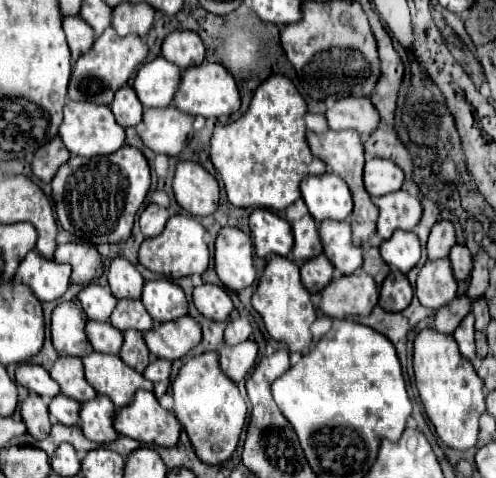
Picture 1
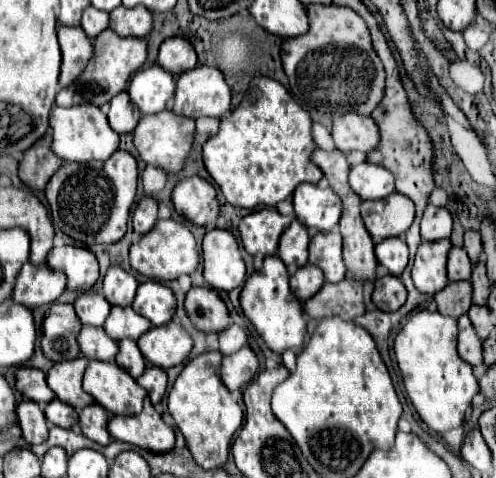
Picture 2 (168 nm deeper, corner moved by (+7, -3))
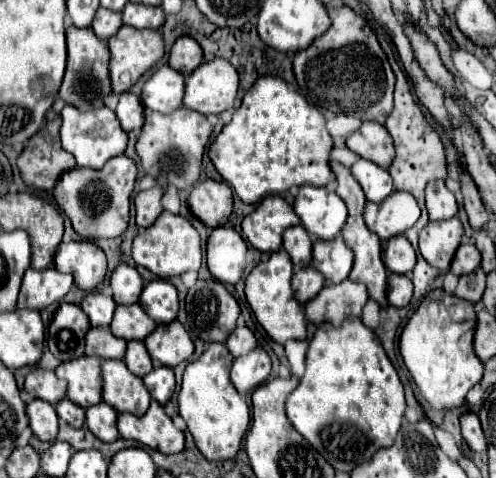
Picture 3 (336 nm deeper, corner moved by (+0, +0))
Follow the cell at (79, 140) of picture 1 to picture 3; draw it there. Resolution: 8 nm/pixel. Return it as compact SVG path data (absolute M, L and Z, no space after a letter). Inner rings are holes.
M65 105L61 111L63 125L61 125L61 145L65 151L69 151L79 167L91 167L99 169L103 167L111 157L121 155L127 147L127 133L117 121L115 111L107 107L99 107L95 111L79 111L75 107Z

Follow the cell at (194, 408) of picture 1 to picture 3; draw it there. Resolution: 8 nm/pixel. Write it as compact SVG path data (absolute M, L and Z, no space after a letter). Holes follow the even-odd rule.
M211 343L209 349L197 361L187 365L179 391L179 415L185 419L197 449L209 461L235 459L241 439L251 421L247 403L241 399L233 383L229 381L231 363L233 355L229 355L227 347L223 343Z

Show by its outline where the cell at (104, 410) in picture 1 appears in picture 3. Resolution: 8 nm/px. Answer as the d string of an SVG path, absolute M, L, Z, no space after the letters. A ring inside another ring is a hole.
M101 401L95 407L87 409L87 427L97 439L105 443L113 443L115 439L119 439L115 423L117 423L117 411L111 405Z

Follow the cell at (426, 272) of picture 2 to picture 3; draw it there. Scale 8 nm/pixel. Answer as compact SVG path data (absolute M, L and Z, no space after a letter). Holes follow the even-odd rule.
M457 217L441 223L429 221L419 233L419 251L431 267L447 273L451 267L451 259L461 243L461 237L463 225Z

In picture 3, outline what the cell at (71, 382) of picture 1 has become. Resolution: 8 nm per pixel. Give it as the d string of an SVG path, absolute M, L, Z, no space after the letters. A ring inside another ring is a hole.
M79 357L65 361L55 369L59 379L67 381L67 397L81 405L83 409L101 401L101 359L99 357Z

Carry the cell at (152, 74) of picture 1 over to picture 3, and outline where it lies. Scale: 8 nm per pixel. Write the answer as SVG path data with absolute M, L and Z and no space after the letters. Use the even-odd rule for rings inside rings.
M161 65L143 85L141 101L147 109L159 113L171 113L183 103L185 77L171 69L169 65Z

